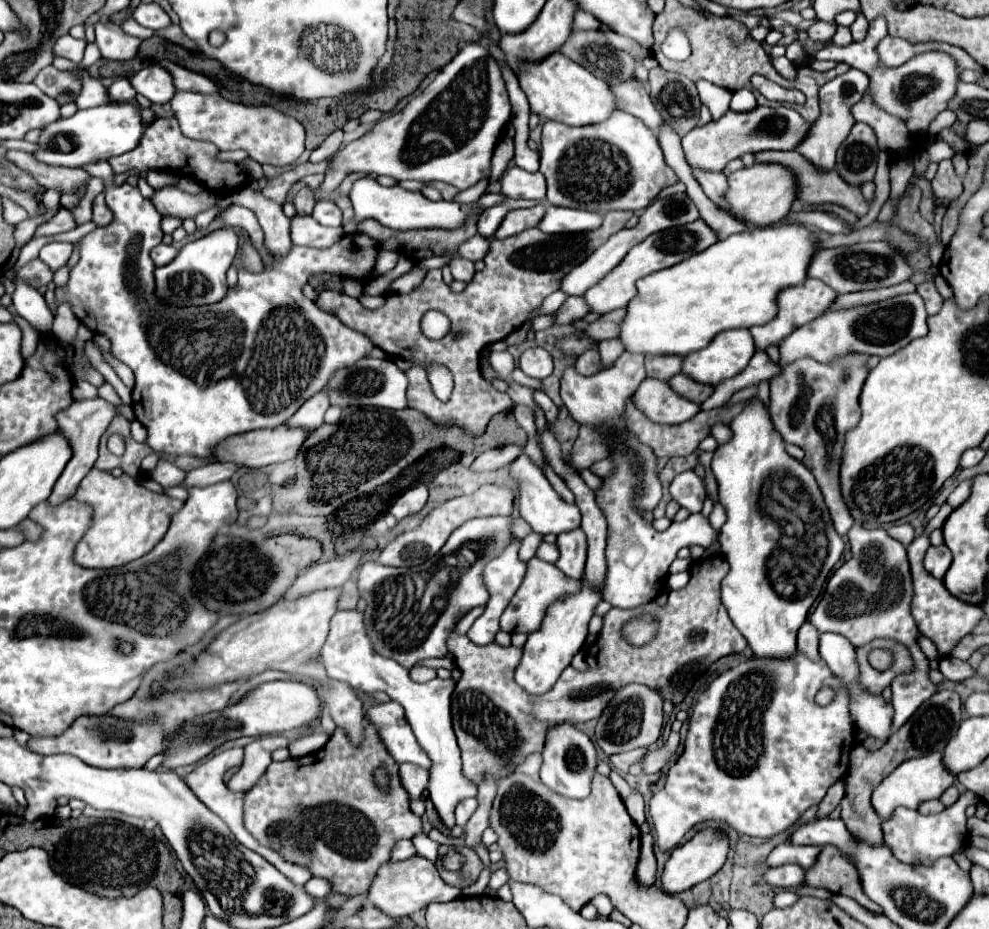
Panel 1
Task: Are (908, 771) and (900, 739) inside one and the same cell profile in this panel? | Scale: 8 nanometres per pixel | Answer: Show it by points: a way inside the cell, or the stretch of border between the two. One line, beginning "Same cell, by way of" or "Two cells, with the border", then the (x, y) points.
Two cells, with the border (882, 821), (871, 804), (871, 796), (875, 788), (903, 762), (911, 760), (911, 758), (920, 758), (933, 752), (942, 753)

